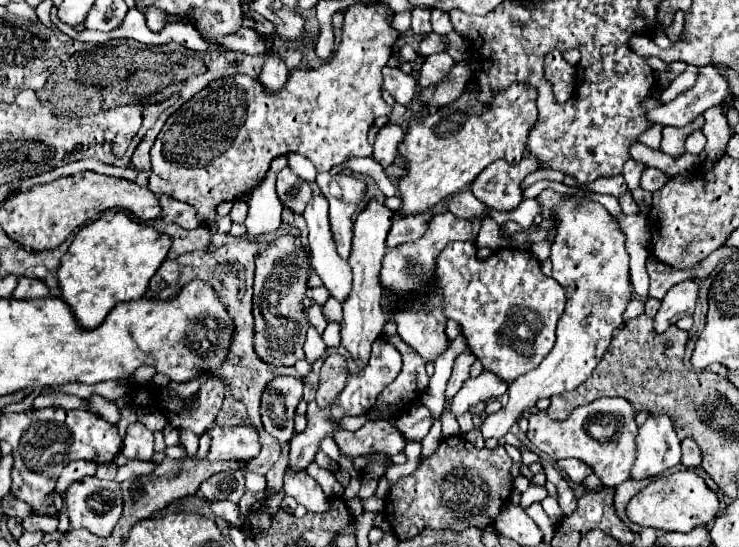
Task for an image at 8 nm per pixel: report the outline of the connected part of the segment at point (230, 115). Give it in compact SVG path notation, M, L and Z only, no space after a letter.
M378 2L374 6L366 6L366 4L354 4L350 6L346 12L344 12L344 24L342 24L342 42L336 50L336 54L330 58L330 62L324 62L320 68L314 68L314 70L292 70L288 74L288 82L286 82L286 88L282 88L280 92L266 92L264 86L260 84L260 80L256 78L250 78L246 74L234 74L234 76L226 76L226 78L218 78L214 82L210 82L204 90L200 90L198 94L194 94L188 102L184 102L164 124L164 128L160 130L154 146L152 146L152 170L150 170L150 178L148 178L148 188L154 192L154 194L166 194L170 198L176 198L180 202L186 202L190 206L194 206L198 210L198 218L202 220L202 224L216 224L218 226L218 232L228 232L232 226L232 220L229 216L218 216L216 214L216 206L220 202L226 202L226 200L236 200L240 198L242 194L254 190L262 178L266 176L268 168L270 168L270 162L280 156L280 154L290 154L290 152L298 152L298 154L304 154L314 166L318 172L326 172L342 162L346 162L348 158L356 158L356 156L372 156L372 146L368 142L368 130L370 126L374 124L374 120L378 116L384 116L388 112L392 112L392 108L382 100L380 96L380 88L382 88L382 68L386 66L388 58L390 58L390 48L392 44L398 40L398 32L394 32L390 28L390 14L392 10Z

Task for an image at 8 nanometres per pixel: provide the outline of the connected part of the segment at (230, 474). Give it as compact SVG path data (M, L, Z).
M242 470L218 472L200 484L200 492L210 502L218 500L238 502L240 496L244 494L244 472Z

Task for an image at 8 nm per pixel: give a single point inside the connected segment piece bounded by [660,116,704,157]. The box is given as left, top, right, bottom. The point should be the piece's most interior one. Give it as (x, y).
(673, 139)

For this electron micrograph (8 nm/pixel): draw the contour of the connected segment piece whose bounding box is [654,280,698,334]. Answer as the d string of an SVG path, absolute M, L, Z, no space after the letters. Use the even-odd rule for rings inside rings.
M686 280L668 290L658 314L654 316L654 332L664 334L670 324L676 324L684 316L692 316L698 300L696 280Z

